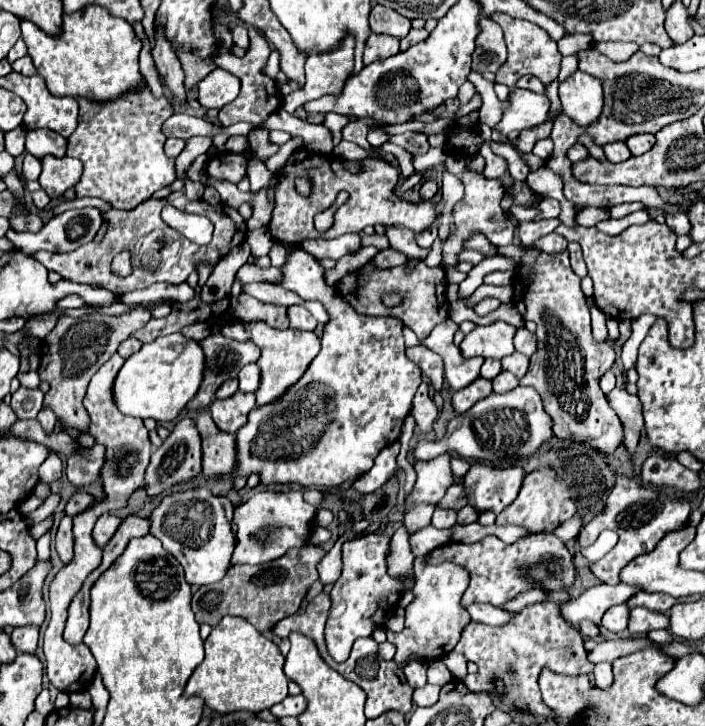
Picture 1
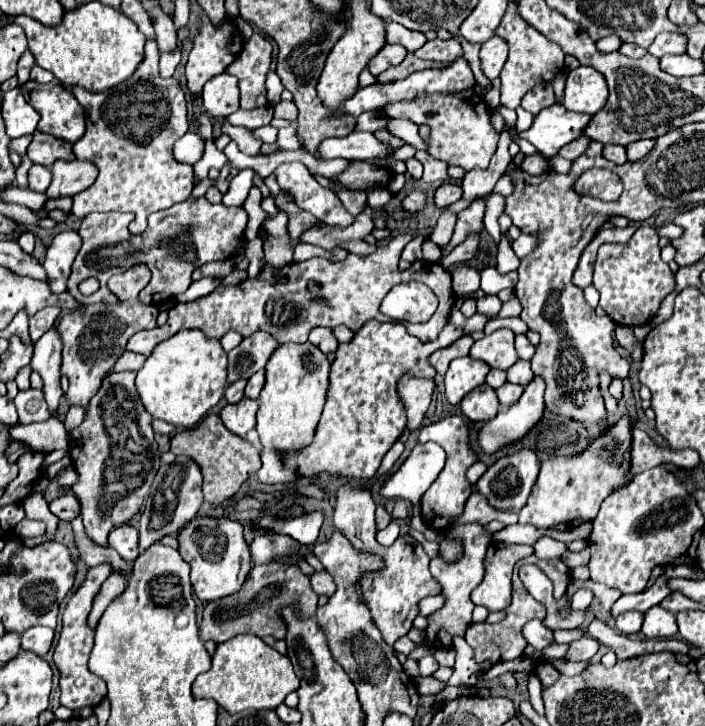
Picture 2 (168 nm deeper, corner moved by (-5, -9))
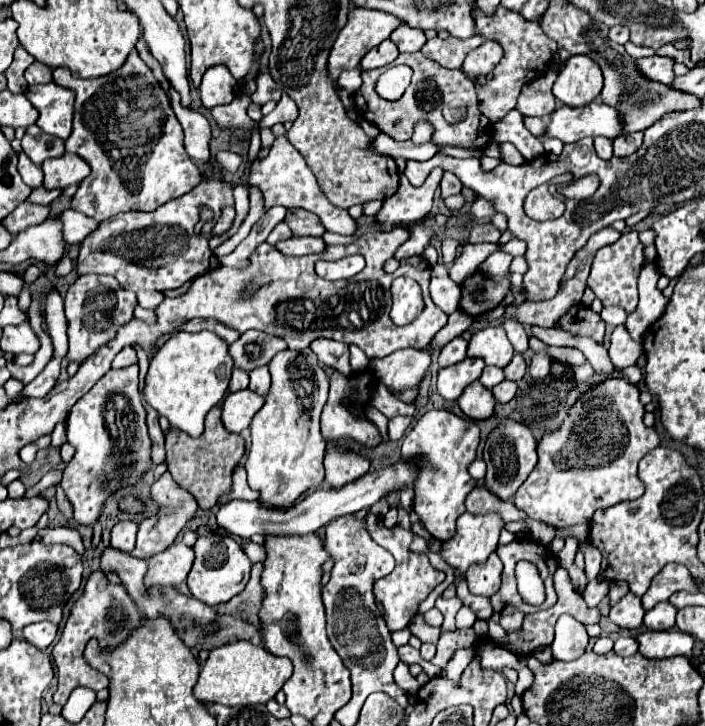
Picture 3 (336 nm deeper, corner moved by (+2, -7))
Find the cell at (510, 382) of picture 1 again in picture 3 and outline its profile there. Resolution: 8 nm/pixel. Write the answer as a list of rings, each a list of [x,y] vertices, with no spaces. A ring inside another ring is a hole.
[[[505,379],[505,381],[501,381],[497,387],[493,387],[491,391],[493,391],[493,395],[495,395],[495,399],[497,399],[499,403],[509,403],[509,401],[515,397],[517,383]]]

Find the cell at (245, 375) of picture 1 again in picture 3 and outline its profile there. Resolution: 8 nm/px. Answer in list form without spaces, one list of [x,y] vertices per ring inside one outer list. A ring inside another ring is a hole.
[[[257,367],[251,371],[251,383],[249,383],[249,389],[251,391],[257,391],[259,395],[267,395],[269,393],[269,387],[271,387],[271,373],[269,373],[269,367]]]

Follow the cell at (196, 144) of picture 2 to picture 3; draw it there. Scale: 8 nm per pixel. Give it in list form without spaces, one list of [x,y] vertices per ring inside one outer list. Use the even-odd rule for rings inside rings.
[[[171,89],[171,99],[173,99],[173,111],[183,127],[185,133],[185,151],[189,153],[191,159],[209,163],[209,139],[211,139],[211,125],[205,115],[197,111],[183,109],[179,103],[179,93]]]

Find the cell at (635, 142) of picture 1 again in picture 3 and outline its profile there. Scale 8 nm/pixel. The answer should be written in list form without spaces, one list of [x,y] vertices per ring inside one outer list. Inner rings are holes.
[[[625,133],[625,135],[619,135],[615,141],[613,141],[613,155],[617,157],[627,157],[627,155],[633,155],[639,147],[641,147],[641,141],[643,141],[643,133]]]

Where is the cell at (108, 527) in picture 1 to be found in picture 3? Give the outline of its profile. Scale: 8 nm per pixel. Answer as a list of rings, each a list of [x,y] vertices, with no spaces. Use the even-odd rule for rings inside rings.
[[[119,521],[111,531],[111,547],[131,553],[135,547],[135,535],[137,535],[135,521]]]

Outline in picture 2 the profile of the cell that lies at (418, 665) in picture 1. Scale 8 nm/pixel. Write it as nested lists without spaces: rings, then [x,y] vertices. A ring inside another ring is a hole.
[[[432,655],[422,657],[422,659],[418,661],[418,665],[420,665],[420,677],[430,677],[430,675],[438,669],[438,663],[436,663],[436,659],[434,659]]]

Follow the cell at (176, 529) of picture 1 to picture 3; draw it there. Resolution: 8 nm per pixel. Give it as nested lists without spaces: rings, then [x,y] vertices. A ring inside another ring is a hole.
[[[199,527],[197,533],[199,533],[199,541],[193,545],[195,563],[187,577],[187,585],[195,599],[203,601],[209,607],[217,607],[221,603],[227,603],[231,597],[239,595],[245,589],[249,581],[249,573],[251,573],[251,561],[241,551],[235,539],[213,535],[209,527]]]

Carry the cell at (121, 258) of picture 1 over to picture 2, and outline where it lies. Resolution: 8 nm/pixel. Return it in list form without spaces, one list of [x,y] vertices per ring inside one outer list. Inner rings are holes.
[[[132,265],[130,269],[112,275],[108,281],[108,287],[112,293],[124,301],[124,305],[86,305],[80,313],[66,313],[58,325],[56,331],[62,339],[62,375],[68,377],[68,391],[66,391],[66,401],[70,405],[82,407],[84,411],[88,409],[90,399],[98,393],[102,379],[108,375],[108,371],[114,367],[114,361],[126,351],[128,339],[142,331],[142,329],[154,329],[156,327],[156,317],[158,317],[158,307],[154,305],[144,305],[136,297],[138,293],[148,285],[150,281],[150,271],[146,265]]]

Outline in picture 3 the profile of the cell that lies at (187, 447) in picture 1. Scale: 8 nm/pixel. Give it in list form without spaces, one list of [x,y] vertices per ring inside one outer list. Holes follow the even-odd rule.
[[[167,471],[159,481],[155,481],[151,485],[151,499],[153,503],[159,505],[159,511],[149,515],[149,519],[143,519],[139,523],[139,533],[137,533],[137,545],[135,549],[131,551],[133,557],[139,557],[139,559],[149,559],[161,551],[165,551],[179,535],[179,531],[185,527],[187,521],[193,519],[195,511],[197,511],[197,501],[193,499],[193,495],[185,489],[181,489],[175,479],[171,477],[171,473]]]

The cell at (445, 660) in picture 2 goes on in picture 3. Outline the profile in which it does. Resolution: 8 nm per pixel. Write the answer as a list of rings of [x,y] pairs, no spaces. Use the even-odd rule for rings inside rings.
[[[455,629],[455,631],[441,631],[439,643],[437,643],[437,653],[431,659],[433,665],[439,669],[445,669],[447,661],[453,657],[453,653],[461,647],[475,647],[477,645],[477,635],[475,629]]]

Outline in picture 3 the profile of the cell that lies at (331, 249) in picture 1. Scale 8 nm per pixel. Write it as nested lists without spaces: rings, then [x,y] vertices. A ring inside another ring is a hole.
[[[291,237],[287,241],[279,241],[275,247],[283,255],[309,255],[321,253],[325,249],[325,243],[321,237]]]

